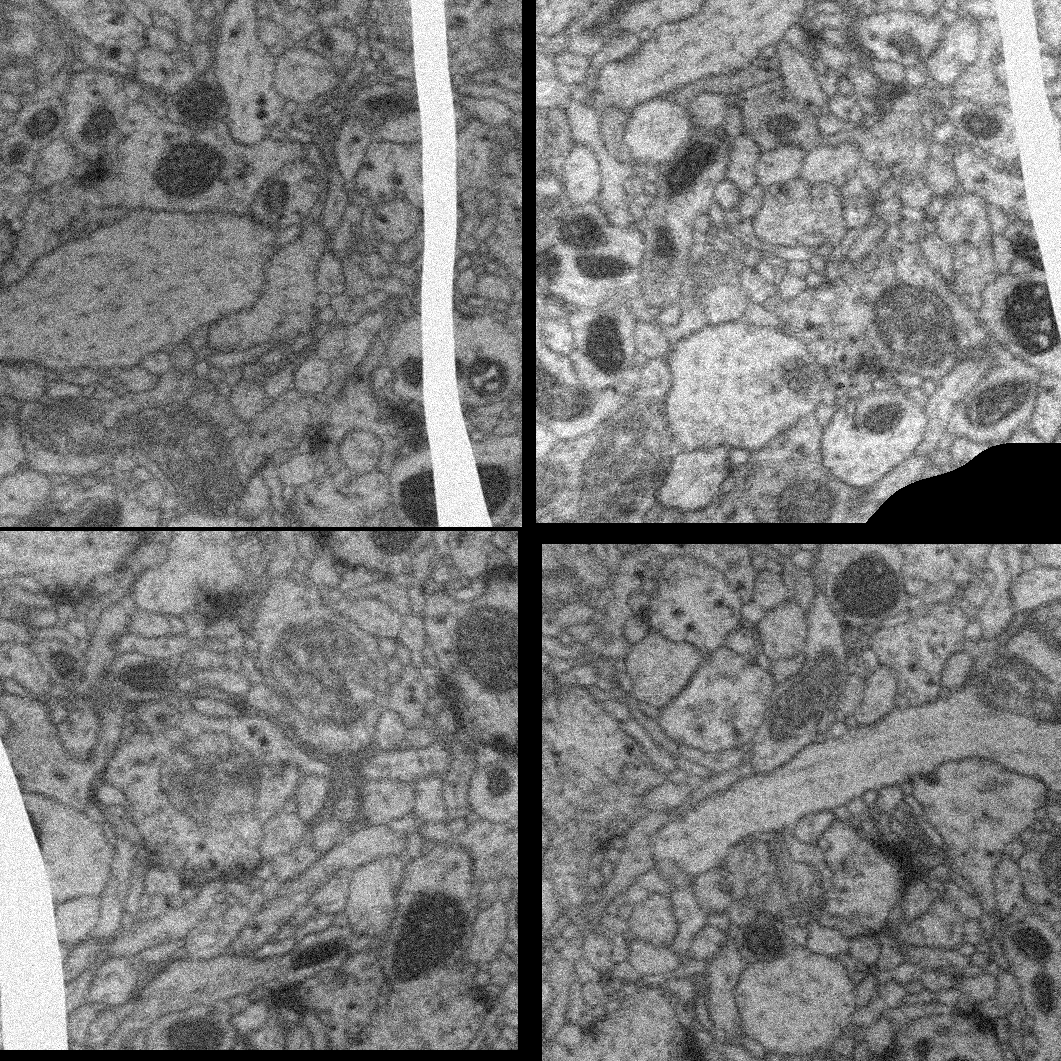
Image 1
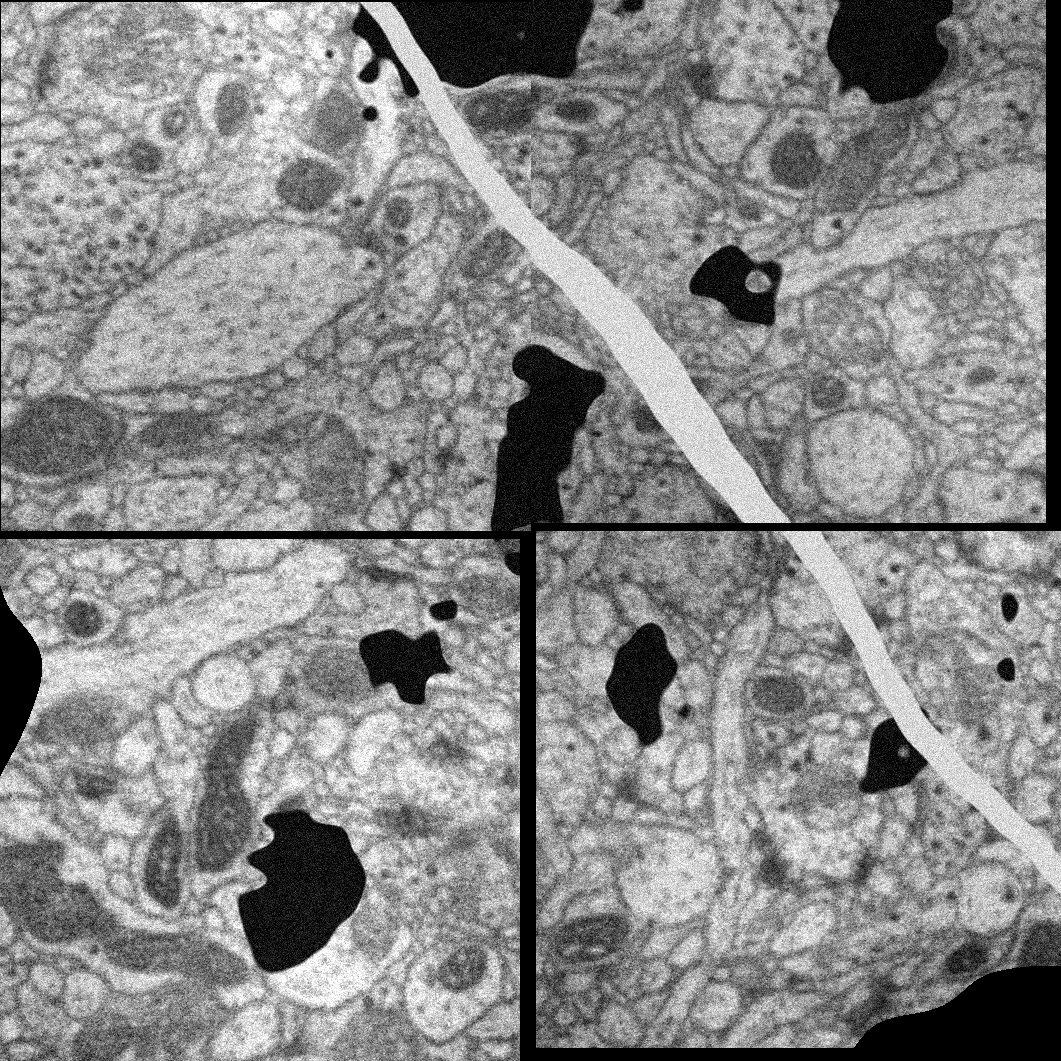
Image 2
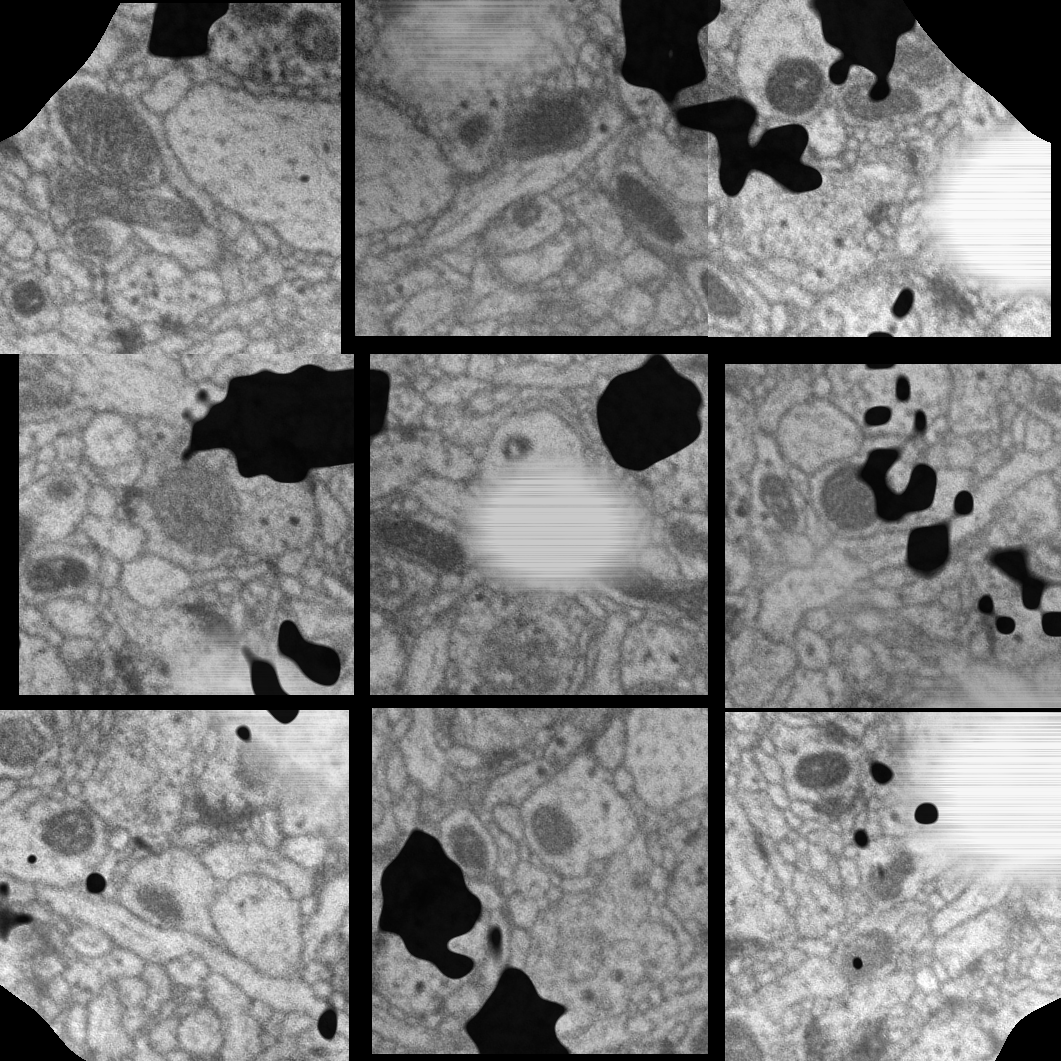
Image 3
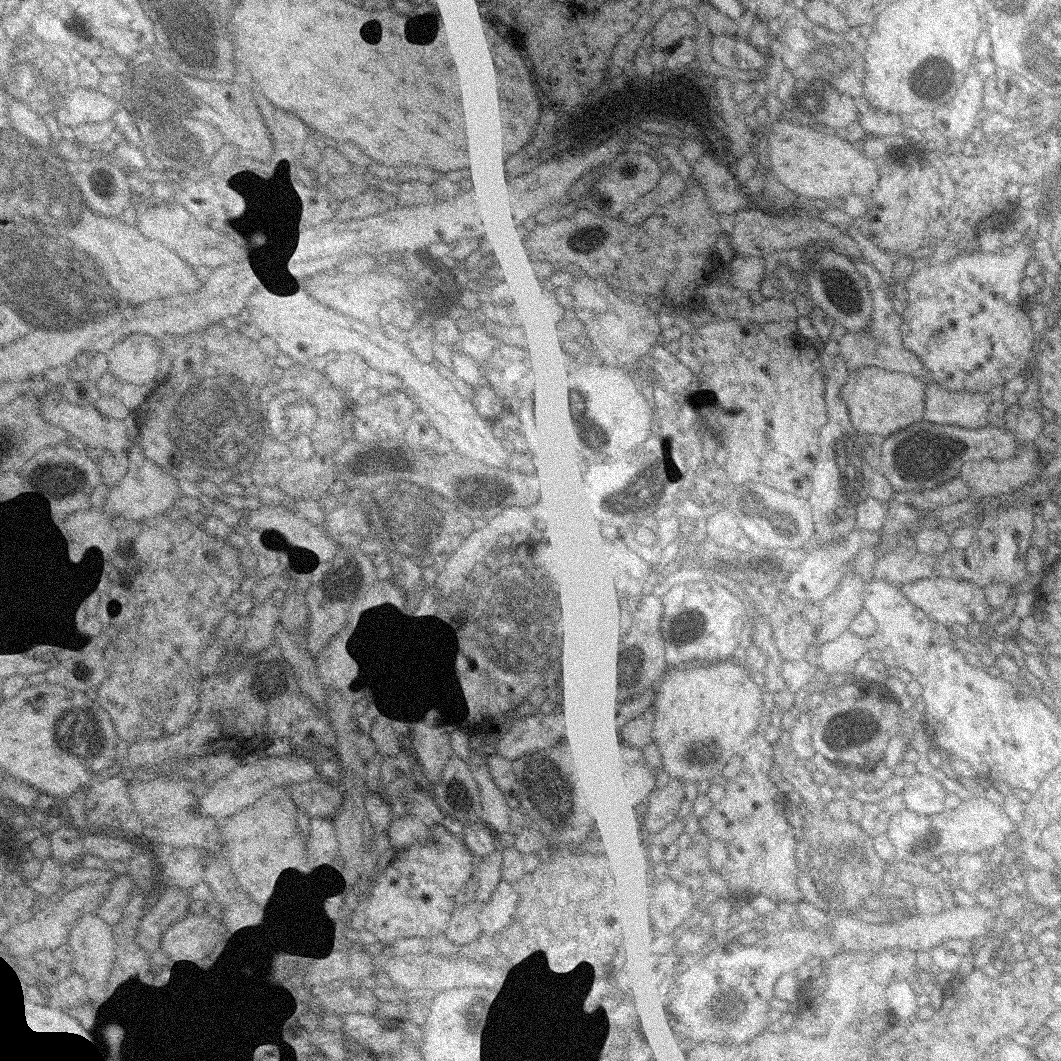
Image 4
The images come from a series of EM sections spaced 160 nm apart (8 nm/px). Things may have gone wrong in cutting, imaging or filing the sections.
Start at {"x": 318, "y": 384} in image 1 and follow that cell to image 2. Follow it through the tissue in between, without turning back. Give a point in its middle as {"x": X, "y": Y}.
{"x": 436, "y": 383}

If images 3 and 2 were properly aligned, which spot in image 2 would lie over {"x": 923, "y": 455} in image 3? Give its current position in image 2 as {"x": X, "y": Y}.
{"x": 810, "y": 78}

